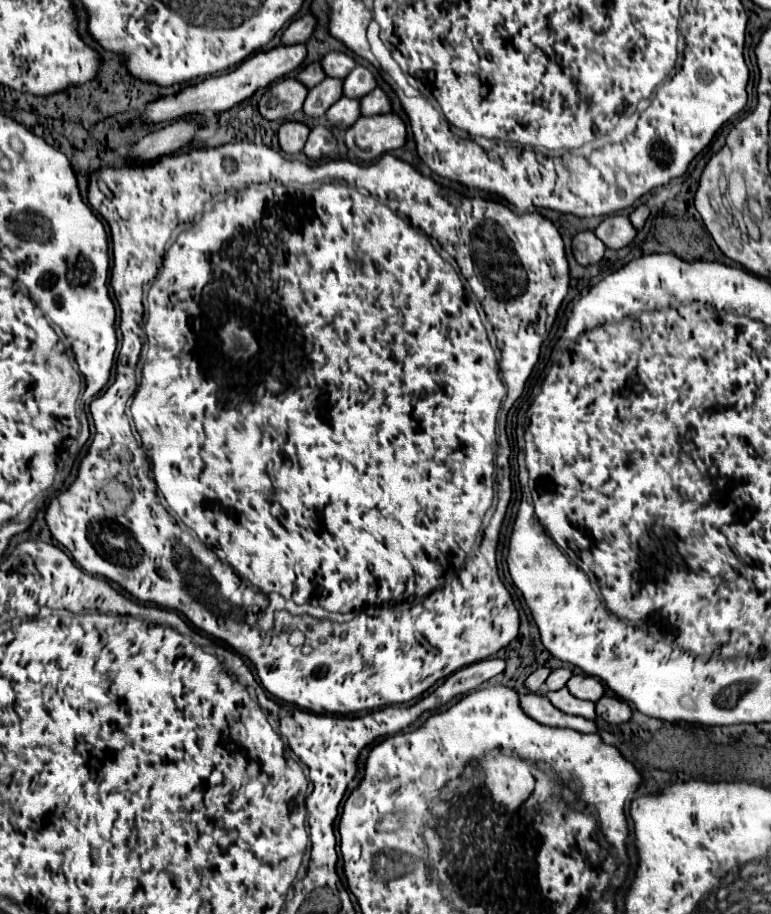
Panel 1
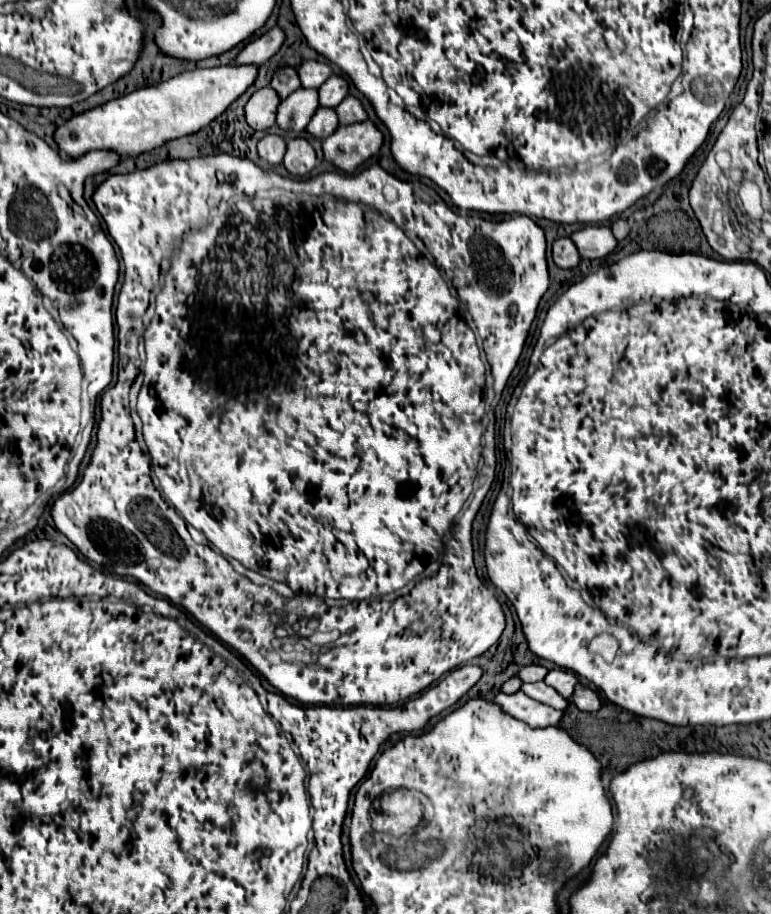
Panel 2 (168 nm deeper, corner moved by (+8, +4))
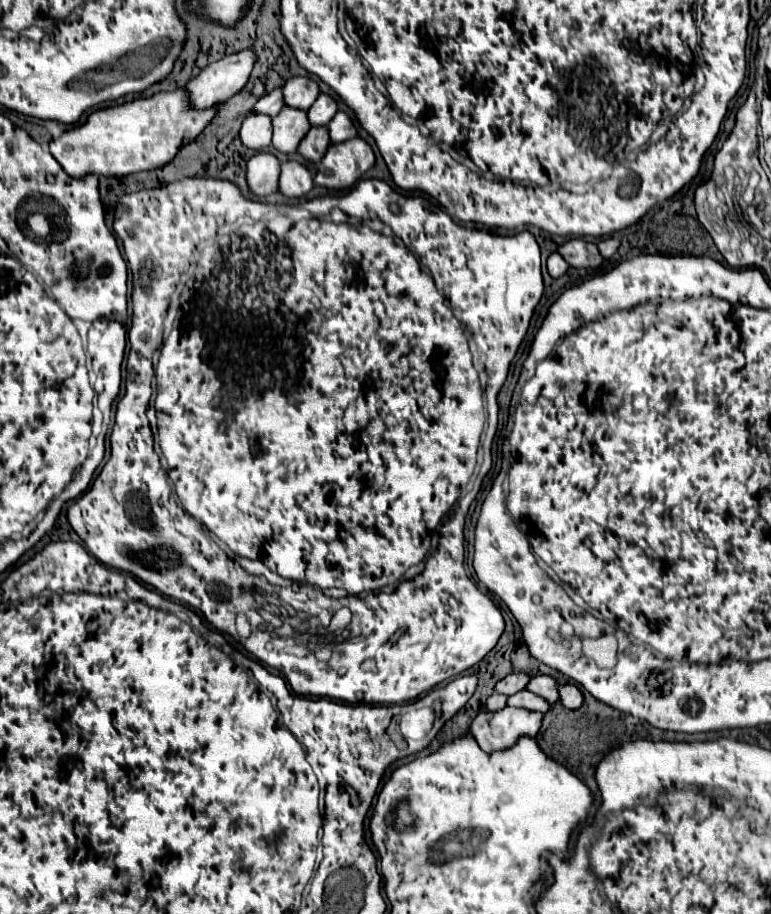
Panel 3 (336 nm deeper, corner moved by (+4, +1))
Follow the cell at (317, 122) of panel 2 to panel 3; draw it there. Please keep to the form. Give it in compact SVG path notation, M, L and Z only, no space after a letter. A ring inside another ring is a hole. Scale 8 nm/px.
M312 127L306 137L300 141L298 145L298 155L306 161L312 161L312 163L320 163L320 159L324 157L326 149L330 145L330 139L328 139L328 129L326 127Z

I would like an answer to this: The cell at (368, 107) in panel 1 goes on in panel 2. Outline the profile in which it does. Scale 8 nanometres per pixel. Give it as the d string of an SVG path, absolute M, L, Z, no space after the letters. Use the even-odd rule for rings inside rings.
M346 96L336 106L336 114L338 114L340 124L354 124L354 122L362 122L368 118L364 104L356 96Z

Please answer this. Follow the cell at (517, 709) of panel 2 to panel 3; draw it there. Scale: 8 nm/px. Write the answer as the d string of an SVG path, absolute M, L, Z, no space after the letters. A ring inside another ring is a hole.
M504 707L496 713L480 711L470 725L470 735L476 739L482 751L504 751L524 735L534 737L540 729L542 713Z

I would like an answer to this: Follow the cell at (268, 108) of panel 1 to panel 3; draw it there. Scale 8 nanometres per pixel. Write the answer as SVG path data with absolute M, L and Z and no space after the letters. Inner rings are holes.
M248 115L240 129L240 141L252 151L266 151L272 139L272 119L266 115Z

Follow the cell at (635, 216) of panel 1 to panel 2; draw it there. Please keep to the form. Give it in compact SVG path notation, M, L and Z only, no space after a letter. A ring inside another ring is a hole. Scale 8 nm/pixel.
M618 218L618 220L614 220L614 222L612 222L612 232L614 232L614 236L616 236L618 240L624 240L624 238L628 236L628 232L630 232L630 224L628 224L628 220L626 220L626 218Z

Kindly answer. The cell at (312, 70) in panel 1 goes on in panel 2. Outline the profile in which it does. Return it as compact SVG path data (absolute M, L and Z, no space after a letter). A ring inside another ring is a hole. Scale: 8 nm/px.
M278 68L272 76L270 86L278 92L280 98L290 96L294 90L300 88L300 78L298 78L298 70L296 68Z

